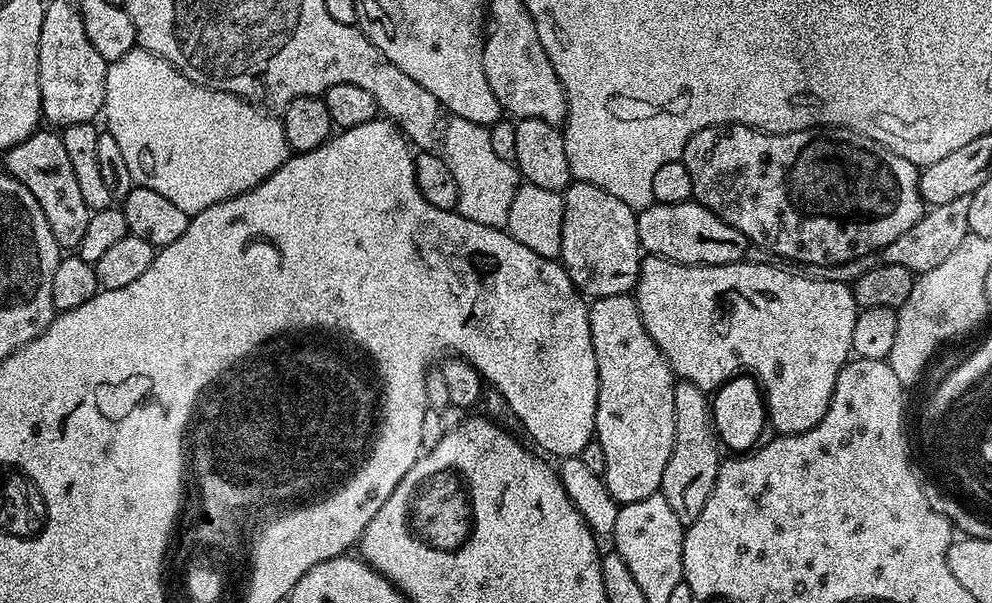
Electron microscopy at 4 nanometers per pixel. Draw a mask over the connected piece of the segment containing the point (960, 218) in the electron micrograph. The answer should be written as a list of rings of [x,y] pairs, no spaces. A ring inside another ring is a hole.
[[[963,196],[954,198],[954,202],[933,204],[925,211],[922,218],[918,218],[918,222],[914,222],[914,226],[910,226],[910,230],[906,230],[906,234],[894,238],[894,242],[890,242],[890,246],[883,248],[880,253],[872,252],[868,256],[854,258],[850,262],[841,264],[816,266],[811,269],[810,275],[815,280],[842,282],[850,286],[855,280],[862,278],[866,270],[874,270],[874,266],[880,263],[890,266],[906,266],[906,270],[910,270],[913,274],[935,270],[944,259],[954,254],[954,250],[958,250],[958,246],[962,246],[962,238],[969,236],[971,201],[971,196]]]

